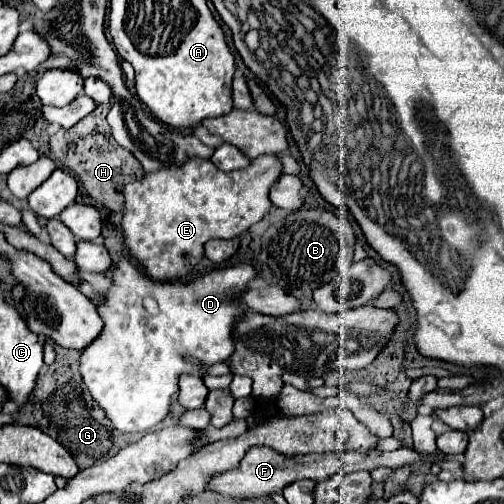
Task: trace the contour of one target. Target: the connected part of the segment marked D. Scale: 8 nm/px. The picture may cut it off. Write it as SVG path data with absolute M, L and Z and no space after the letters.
M130 255L120 257L106 273L110 279L108 291L94 301L98 315L104 321L102 333L80 353L80 373L94 401L104 409L106 417L122 433L144 433L158 425L170 413L172 401L178 399L178 379L184 373L204 377L206 369L218 361L228 361L234 353L234 325L248 311L242 305L242 289L256 279L254 263L236 263L224 269L214 269L190 281L150 281Z

